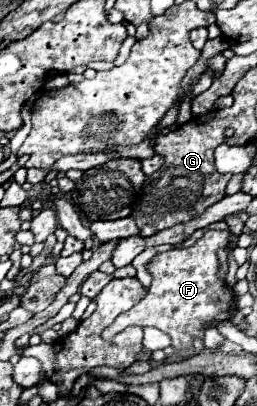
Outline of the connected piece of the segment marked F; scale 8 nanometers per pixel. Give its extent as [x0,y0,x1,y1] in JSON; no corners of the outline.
[103,230,235,352]

